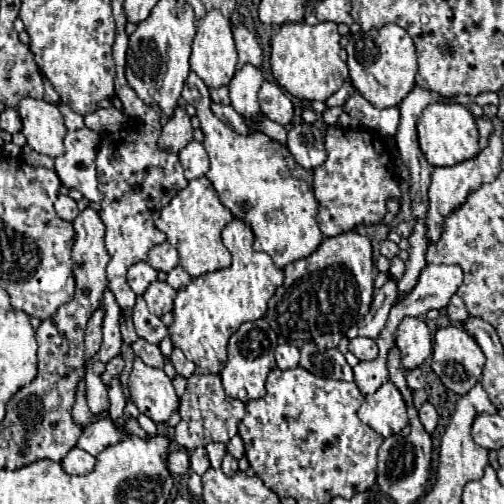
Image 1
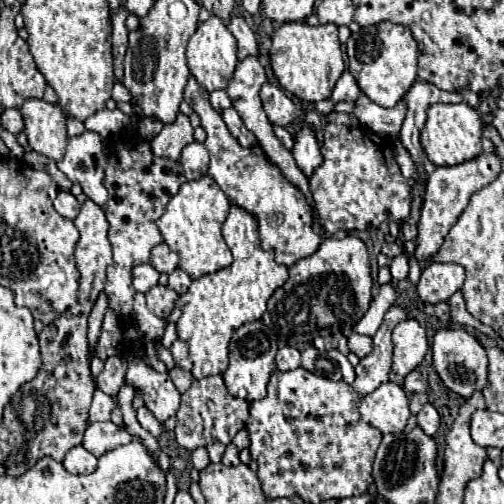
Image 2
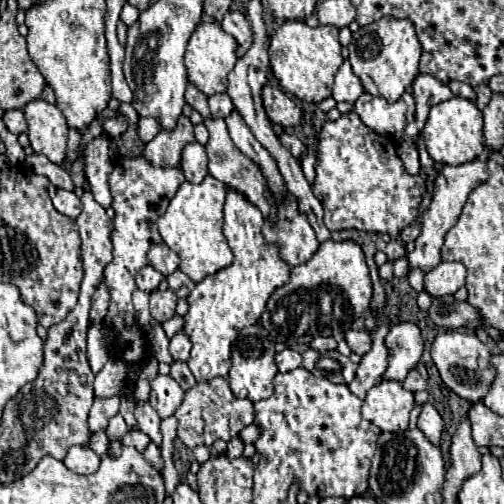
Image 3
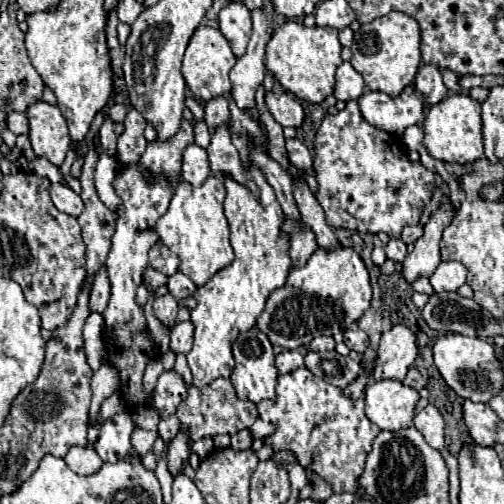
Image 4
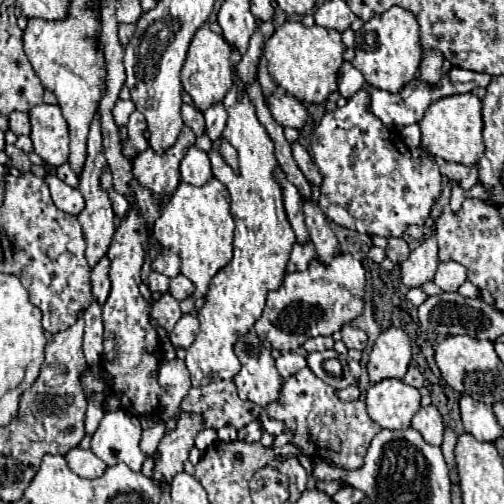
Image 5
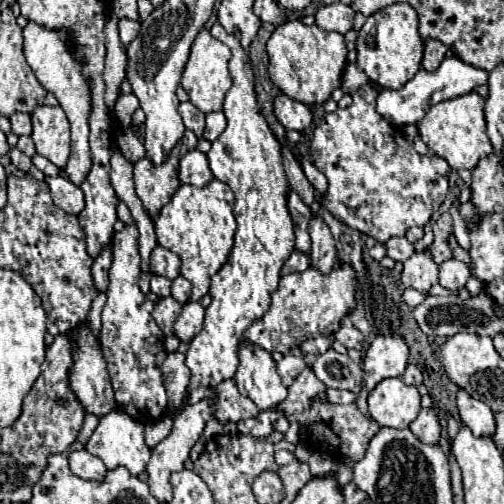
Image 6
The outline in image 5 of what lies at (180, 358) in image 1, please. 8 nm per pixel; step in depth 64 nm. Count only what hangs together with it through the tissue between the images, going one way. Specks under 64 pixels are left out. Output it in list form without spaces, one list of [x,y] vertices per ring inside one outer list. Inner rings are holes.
[[[192,310],[188,314],[182,314],[182,318],[176,322],[174,330],[170,332],[170,340],[176,348],[188,348],[192,344],[192,340],[196,338],[198,330],[200,330],[198,310]]]

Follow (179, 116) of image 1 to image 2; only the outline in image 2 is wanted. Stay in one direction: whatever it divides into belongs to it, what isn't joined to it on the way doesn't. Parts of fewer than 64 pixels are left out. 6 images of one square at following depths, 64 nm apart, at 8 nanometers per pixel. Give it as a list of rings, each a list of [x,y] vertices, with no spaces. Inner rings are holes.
[[[180,112],[178,118],[176,118],[176,122],[166,124],[166,126],[162,128],[162,132],[152,138],[150,148],[152,148],[152,154],[154,154],[154,156],[178,160],[182,148],[184,148],[186,144],[190,144],[190,142],[194,142],[192,126],[190,126],[188,116],[184,116],[184,114]]]

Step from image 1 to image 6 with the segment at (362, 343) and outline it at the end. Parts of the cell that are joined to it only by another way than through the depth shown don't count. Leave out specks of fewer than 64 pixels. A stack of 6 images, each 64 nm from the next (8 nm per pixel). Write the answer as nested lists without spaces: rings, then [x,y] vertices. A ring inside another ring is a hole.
[[[340,326],[334,334],[334,338],[344,344],[346,348],[358,348],[362,350],[362,342],[364,342],[364,336],[360,330],[356,330],[354,326]]]

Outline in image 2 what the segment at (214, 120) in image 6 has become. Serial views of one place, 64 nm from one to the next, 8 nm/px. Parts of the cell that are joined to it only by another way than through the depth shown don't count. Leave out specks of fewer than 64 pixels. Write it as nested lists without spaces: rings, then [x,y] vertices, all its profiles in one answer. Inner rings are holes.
[[[216,90],[216,92],[212,92],[212,94],[210,94],[210,104],[212,104],[212,108],[214,108],[216,112],[222,112],[222,110],[226,110],[226,108],[232,106],[226,90]]]

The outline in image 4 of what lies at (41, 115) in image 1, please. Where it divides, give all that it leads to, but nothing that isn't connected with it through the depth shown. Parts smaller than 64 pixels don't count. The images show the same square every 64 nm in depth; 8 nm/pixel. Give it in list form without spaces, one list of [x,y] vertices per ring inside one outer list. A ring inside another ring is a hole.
[[[36,102],[28,108],[30,120],[30,142],[36,156],[50,160],[54,166],[60,166],[66,158],[70,136],[64,116],[58,106]]]

